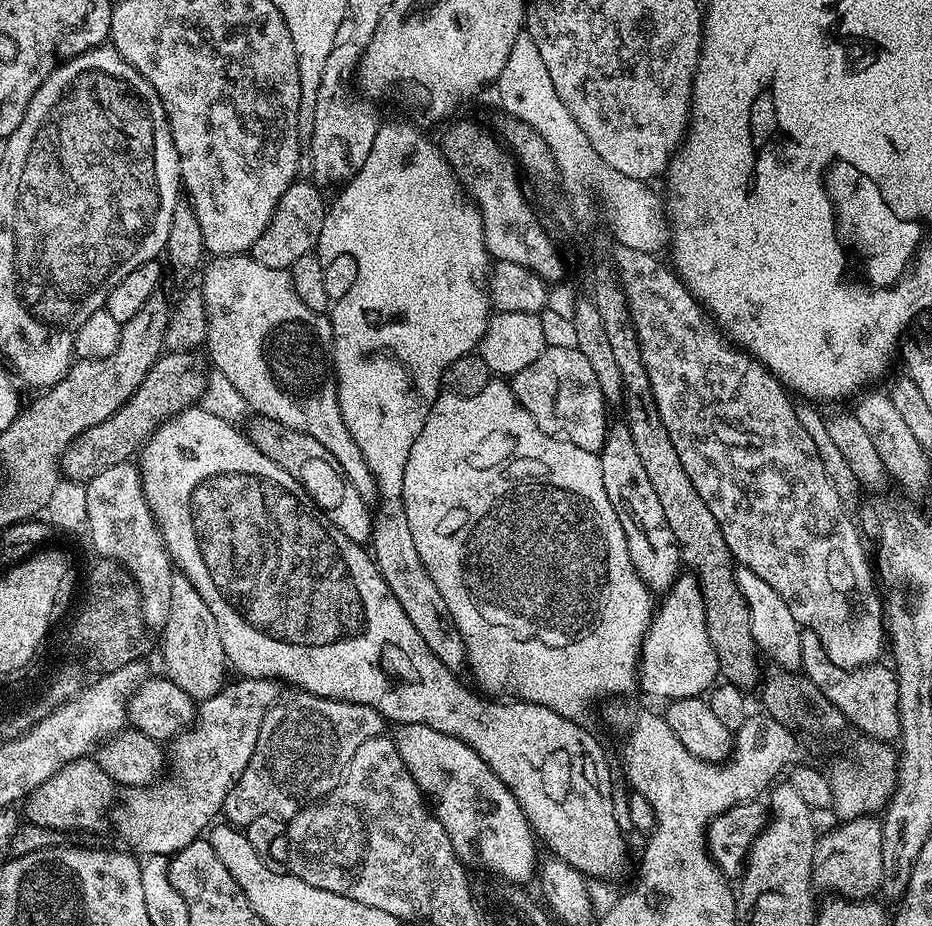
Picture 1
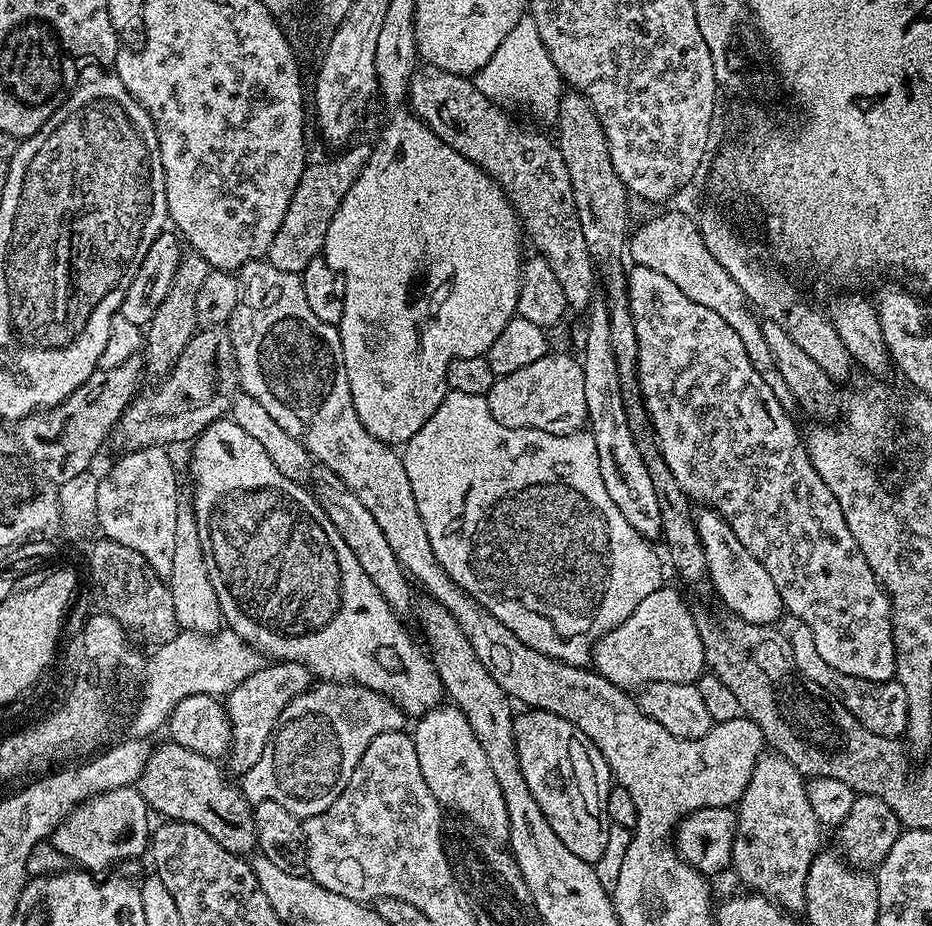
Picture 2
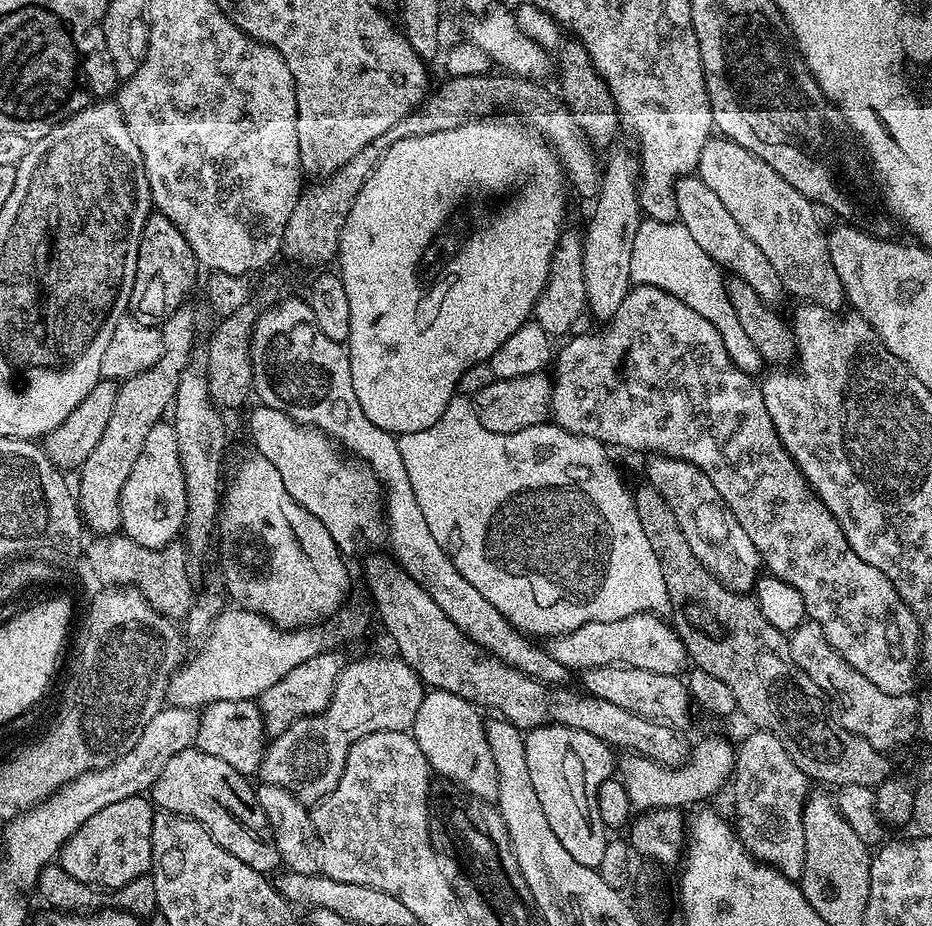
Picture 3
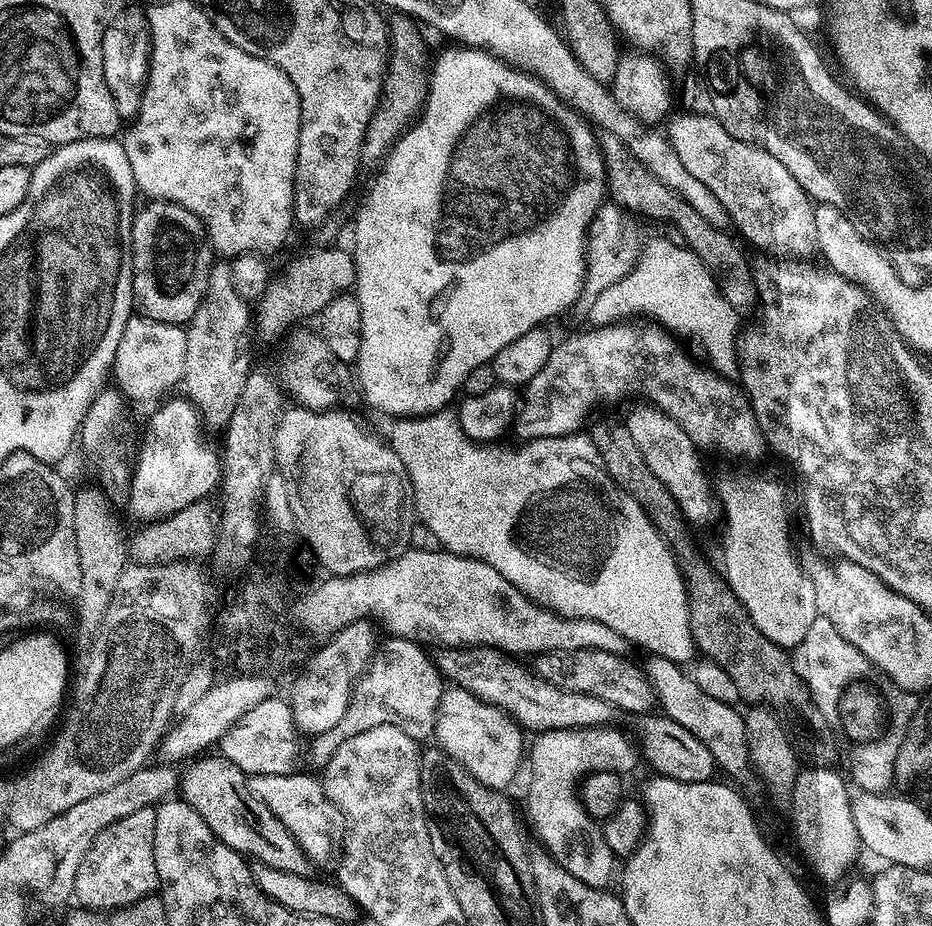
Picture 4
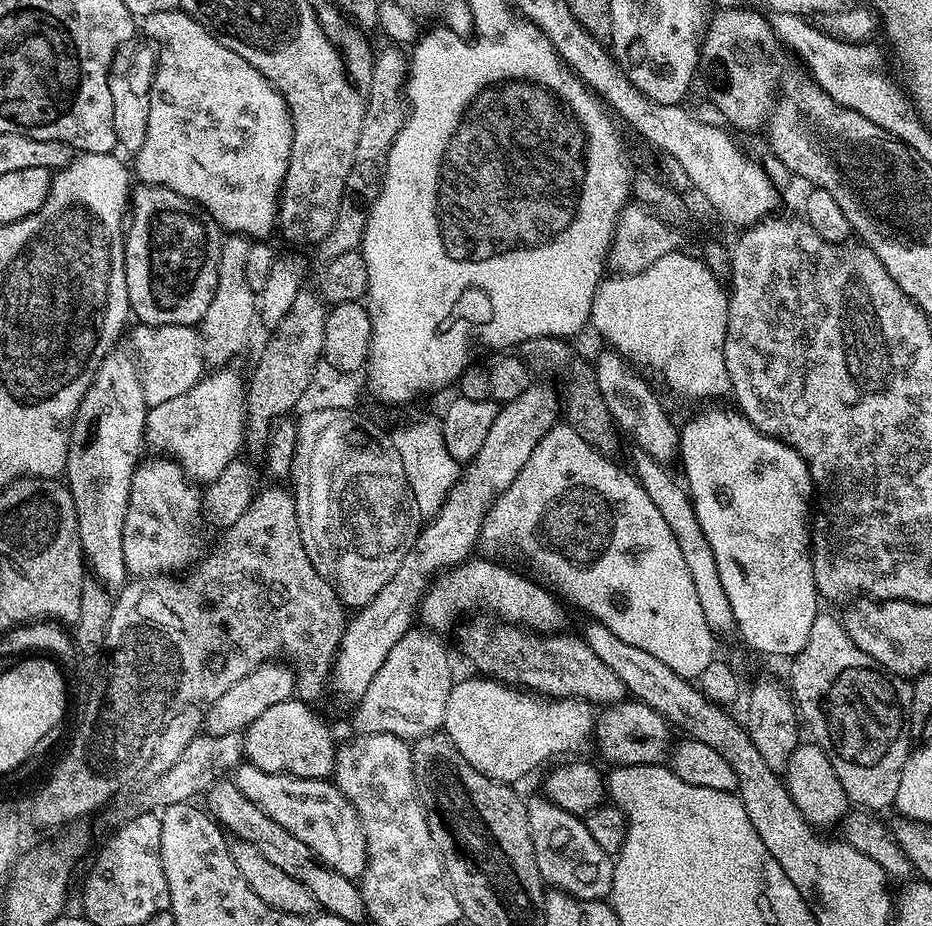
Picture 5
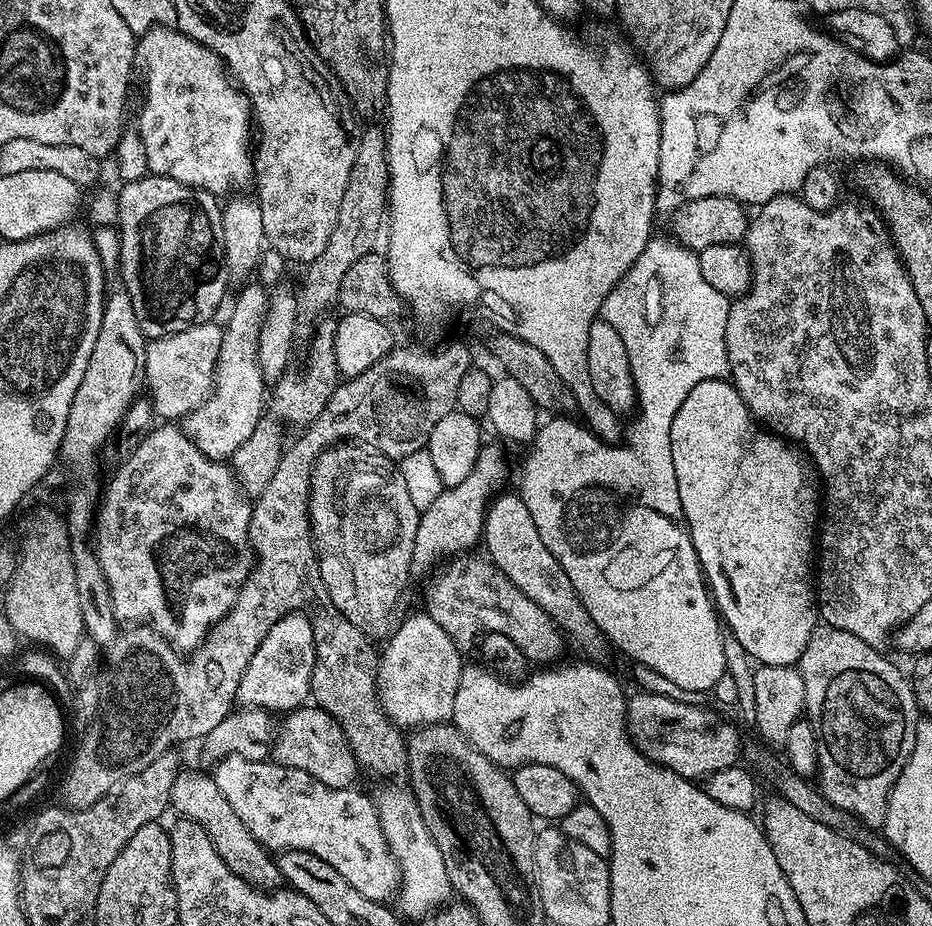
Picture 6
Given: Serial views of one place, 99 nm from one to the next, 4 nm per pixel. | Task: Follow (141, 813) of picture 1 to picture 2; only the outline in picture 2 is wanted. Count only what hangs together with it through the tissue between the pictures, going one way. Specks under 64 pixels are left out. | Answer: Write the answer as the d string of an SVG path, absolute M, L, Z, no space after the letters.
M277 660L265 663L246 682L238 682L234 690L230 690L226 697L226 711L228 720L232 724L232 768L237 774L243 774L262 758L262 750L270 738L270 734L276 728L278 718L282 710L298 694L302 694L308 688L313 687L314 677L312 671L298 662L289 660Z

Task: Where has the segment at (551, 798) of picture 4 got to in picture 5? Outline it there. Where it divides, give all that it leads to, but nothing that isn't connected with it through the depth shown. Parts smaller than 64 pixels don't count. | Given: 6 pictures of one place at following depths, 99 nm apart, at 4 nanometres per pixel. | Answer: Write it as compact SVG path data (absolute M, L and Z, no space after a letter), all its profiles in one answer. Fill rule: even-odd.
M626 698L618 704L607 705L599 713L594 730L595 739L600 739L600 744L604 747L605 758L613 760L611 763L616 766L661 763L673 747L672 734L673 729L665 716L635 698ZM540 794L533 800L529 799L527 806L536 865L545 885L573 896L575 900L607 901L612 895L614 860L606 850L602 850L602 846L598 846L598 842L594 842L587 823Z

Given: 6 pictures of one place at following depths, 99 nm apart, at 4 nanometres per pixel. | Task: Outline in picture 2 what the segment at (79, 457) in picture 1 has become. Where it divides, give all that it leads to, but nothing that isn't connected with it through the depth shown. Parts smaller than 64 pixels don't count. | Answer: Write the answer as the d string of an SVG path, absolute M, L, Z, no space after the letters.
M224 326L197 330L167 375L157 384L160 385L153 392L148 392L145 396L143 394L137 395L129 404L128 409L120 415L120 421L116 427L112 429L110 444L120 448L121 453L142 450L143 448L173 446L172 444L186 443L185 445L187 445L189 442L195 441L205 428L209 428L215 420L221 419L231 409L232 398L238 391L236 359L234 358L231 331Z

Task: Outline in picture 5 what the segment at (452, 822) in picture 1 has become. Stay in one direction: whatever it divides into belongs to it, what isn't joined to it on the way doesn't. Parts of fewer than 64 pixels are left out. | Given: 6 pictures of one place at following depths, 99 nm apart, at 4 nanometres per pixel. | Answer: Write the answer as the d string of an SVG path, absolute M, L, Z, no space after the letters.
M492 678L476 679L480 680L457 679L453 683L450 702L446 702L446 718L442 731L450 738L450 742L454 742L462 758L466 758L466 762L470 762L474 770L486 774L491 780L515 785L516 768L536 768L539 764L546 763L555 752L576 752L579 748L587 746L588 739L593 739L598 716L593 705L587 700L549 698L543 694L533 694L531 691L497 682Z

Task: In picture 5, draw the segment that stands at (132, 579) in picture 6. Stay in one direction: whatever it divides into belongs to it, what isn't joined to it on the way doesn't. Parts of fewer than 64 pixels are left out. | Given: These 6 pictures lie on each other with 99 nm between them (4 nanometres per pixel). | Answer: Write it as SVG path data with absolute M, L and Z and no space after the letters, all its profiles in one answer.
M156 458L160 460L146 460L141 459L139 464L133 471L133 478L130 482L129 492L129 506L128 513L125 516L125 521L122 525L122 550L125 552L125 566L127 571L131 573L133 577L143 578L146 576L154 576L157 574L172 574L175 573L175 568L180 568L183 564L189 564L189 566L195 565L197 561L205 555L204 547L207 546L208 540L204 537L205 525L202 523L202 492L199 487L194 483L192 477L184 473L184 468L176 463L171 458Z

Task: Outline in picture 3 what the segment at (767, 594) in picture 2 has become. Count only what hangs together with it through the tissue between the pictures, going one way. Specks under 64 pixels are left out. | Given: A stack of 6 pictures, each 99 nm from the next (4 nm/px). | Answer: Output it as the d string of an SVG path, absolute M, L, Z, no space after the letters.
M653 455L648 464L647 483L666 498L666 506L674 510L674 518L678 518L678 526L686 537L694 556L709 574L716 576L724 587L748 594L756 587L762 575L760 552L750 542L746 530L742 530L742 522L722 502L722 494L714 490L710 478L698 466L685 460L675 460L673 456Z

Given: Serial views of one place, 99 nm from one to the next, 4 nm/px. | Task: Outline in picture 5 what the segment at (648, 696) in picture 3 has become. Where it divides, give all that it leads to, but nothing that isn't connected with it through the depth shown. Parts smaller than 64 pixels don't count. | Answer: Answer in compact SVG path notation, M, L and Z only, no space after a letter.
M476 614L465 619L455 629L455 632L456 640L460 643L461 654L480 671L477 673L483 674L485 677L495 678L500 682L512 682L515 681L512 679L517 676L521 680L519 683L533 693L543 694L549 698L587 700L593 706L618 704L625 699L626 691L622 686L622 681L614 674L614 670L610 670L610 666L605 666L602 663L602 658L598 658L598 654L594 654L594 650L590 650L588 643L579 635L544 635L538 632L529 632L514 624L497 622L484 614Z

